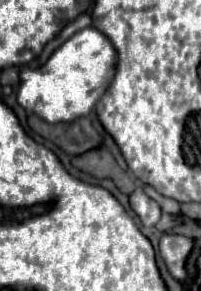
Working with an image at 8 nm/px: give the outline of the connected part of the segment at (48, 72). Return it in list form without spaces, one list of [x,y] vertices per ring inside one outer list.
[[[86,27],[62,43],[40,69],[26,69],[20,75],[18,103],[48,123],[74,121],[88,115],[114,79],[118,53],[112,41],[96,27]]]

